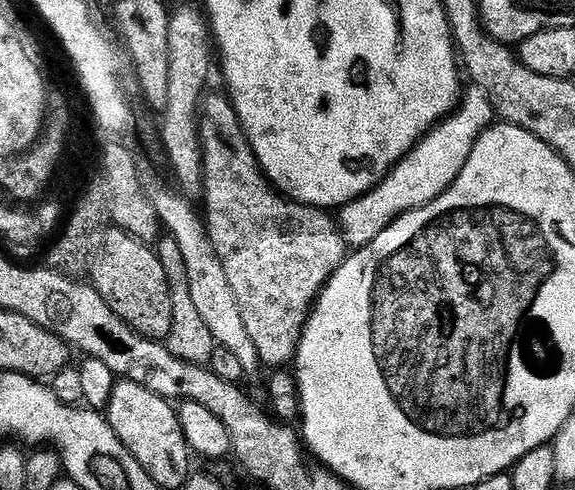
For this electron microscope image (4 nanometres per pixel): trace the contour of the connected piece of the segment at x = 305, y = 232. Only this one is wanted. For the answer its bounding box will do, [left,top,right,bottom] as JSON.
[199,92,347,367]

